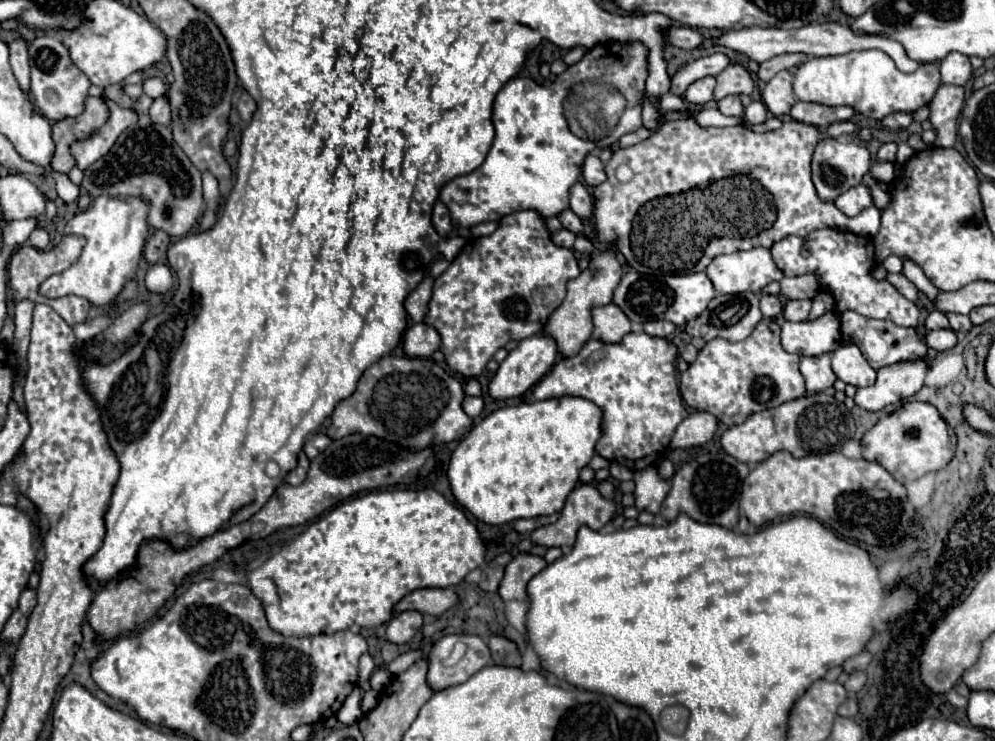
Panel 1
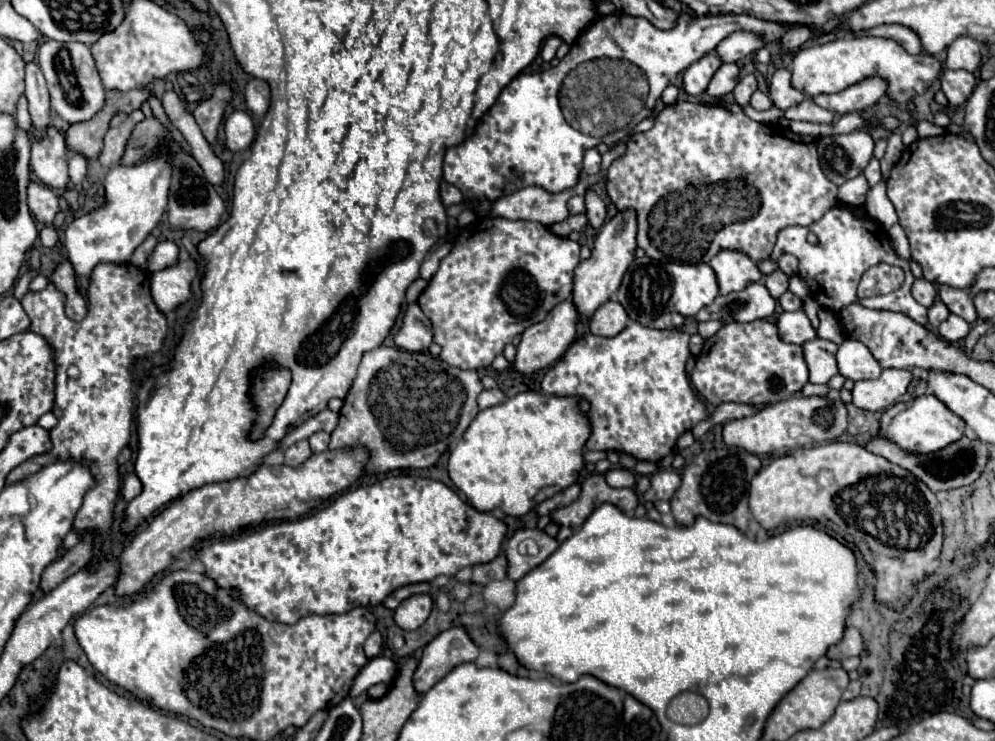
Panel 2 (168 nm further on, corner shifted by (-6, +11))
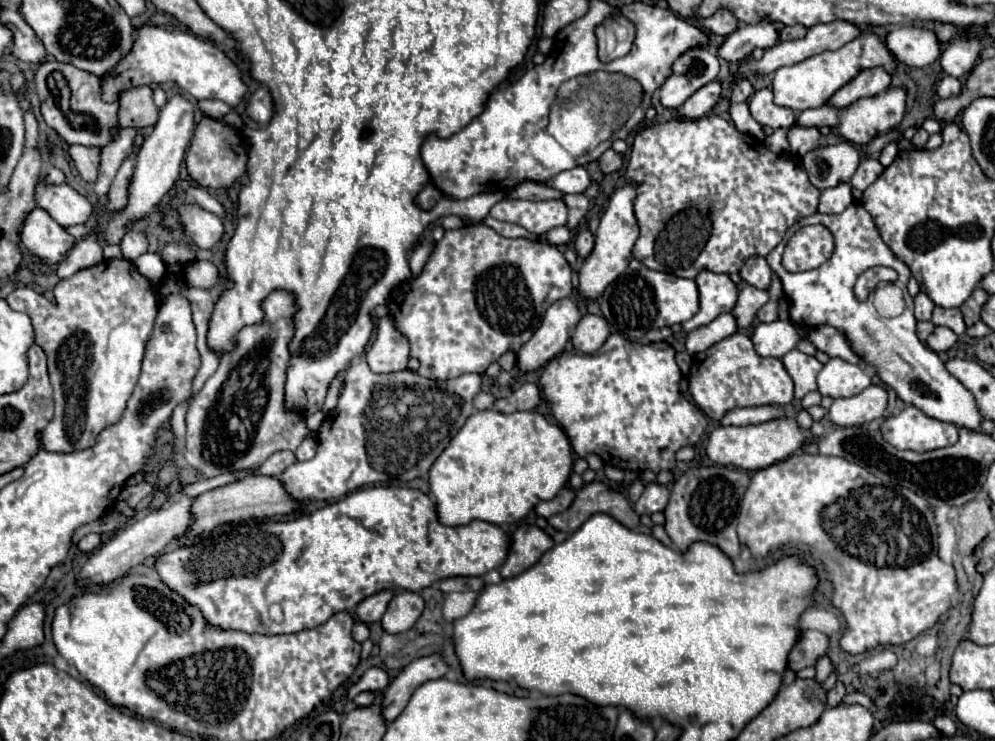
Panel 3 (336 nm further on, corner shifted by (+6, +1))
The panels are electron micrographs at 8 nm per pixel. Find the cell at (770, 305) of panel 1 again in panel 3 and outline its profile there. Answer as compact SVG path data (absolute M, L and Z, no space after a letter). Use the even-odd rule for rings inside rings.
M752 256L744 262L744 266L740 268L740 278L760 290L766 290L770 286L770 278L772 278L772 270L768 268L766 258L762 256Z

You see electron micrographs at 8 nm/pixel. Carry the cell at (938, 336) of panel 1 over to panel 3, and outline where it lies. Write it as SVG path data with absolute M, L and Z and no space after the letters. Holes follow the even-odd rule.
M938 326L926 340L926 344L934 350L934 352L946 352L950 350L954 344L956 344L958 336L950 330L950 328L944 328L944 326Z

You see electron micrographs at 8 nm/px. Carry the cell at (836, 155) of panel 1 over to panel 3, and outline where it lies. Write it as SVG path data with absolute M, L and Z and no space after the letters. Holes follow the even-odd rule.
M846 140L830 146L820 146L802 158L810 182L820 190L850 182L860 161L861 156L858 156L856 148Z

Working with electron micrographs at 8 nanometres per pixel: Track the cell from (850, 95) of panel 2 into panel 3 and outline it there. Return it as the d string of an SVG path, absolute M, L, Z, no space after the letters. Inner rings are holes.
M868 68L862 70L856 78L852 78L844 88L840 88L832 98L830 104L834 104L836 108L846 108L852 102L866 98L866 96L876 96L880 92L884 92L892 82L892 76L886 72L886 68Z

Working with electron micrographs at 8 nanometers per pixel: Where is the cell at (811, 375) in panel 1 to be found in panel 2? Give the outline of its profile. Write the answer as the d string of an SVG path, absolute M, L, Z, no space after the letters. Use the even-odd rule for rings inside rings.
M816 338L812 342L804 342L802 348L812 384L826 384L834 374L838 374L838 362L836 362L838 346L834 342Z

